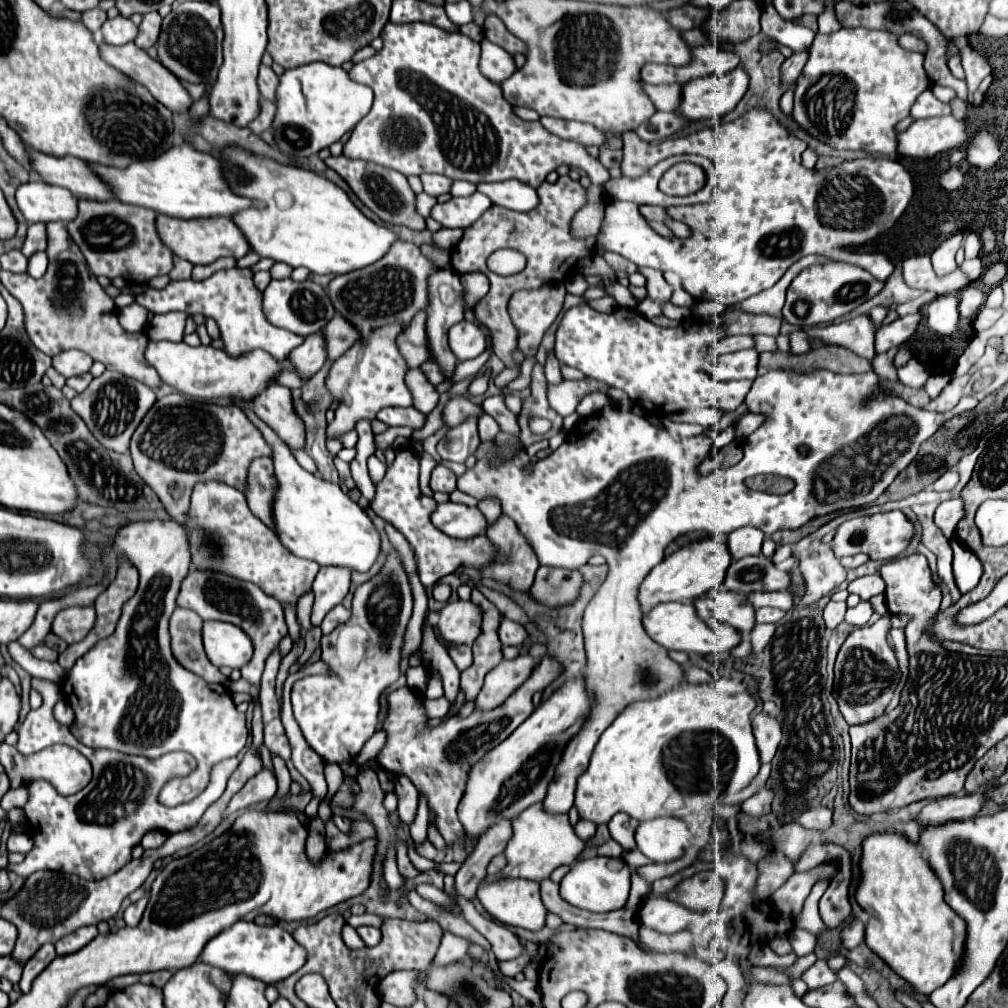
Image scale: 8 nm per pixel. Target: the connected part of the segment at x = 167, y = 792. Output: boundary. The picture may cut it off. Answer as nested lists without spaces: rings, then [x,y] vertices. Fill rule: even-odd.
[[[174,520],[132,522],[132,524],[124,526],[118,532],[110,552],[104,554],[104,566],[106,566],[107,574],[100,584],[77,586],[70,589],[68,594],[62,596],[60,600],[42,602],[32,626],[18,638],[18,642],[24,648],[32,648],[32,646],[44,643],[46,636],[51,631],[52,618],[56,616],[56,610],[60,610],[62,606],[92,604],[96,594],[100,594],[100,590],[105,590],[116,577],[117,553],[126,554],[132,560],[132,564],[138,568],[140,586],[138,586],[138,592],[124,604],[124,614],[122,614],[114,634],[100,640],[90,652],[86,652],[72,666],[72,670],[64,682],[62,696],[66,698],[66,702],[72,706],[72,710],[76,714],[76,720],[70,726],[70,730],[84,746],[90,746],[90,748],[110,748],[110,750],[120,750],[124,754],[138,754],[138,756],[148,756],[148,758],[158,758],[158,756],[174,752],[174,750],[182,750],[182,752],[192,754],[198,762],[196,770],[190,772],[188,776],[175,777],[168,781],[158,796],[160,804],[178,806],[178,804],[192,800],[196,794],[200,794],[200,790],[204,790],[204,786],[208,784],[208,774],[210,774],[212,764],[216,764],[224,758],[238,756],[238,752],[246,746],[246,738],[248,738],[244,714],[240,714],[236,710],[230,692],[224,688],[212,690],[200,676],[184,670],[172,658],[172,652],[170,652],[168,620],[176,608],[176,594],[180,590],[180,582],[188,574],[190,562],[192,562],[190,540],[188,540],[188,532],[184,530],[184,526],[180,526]]]

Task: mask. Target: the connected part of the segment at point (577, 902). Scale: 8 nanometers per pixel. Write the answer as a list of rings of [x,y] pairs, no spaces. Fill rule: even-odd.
[[[604,856],[584,858],[576,862],[576,866],[570,866],[570,872],[560,882],[562,898],[572,906],[590,912],[610,912],[624,908],[628,900],[628,890],[630,890],[630,868],[622,858],[604,858]]]

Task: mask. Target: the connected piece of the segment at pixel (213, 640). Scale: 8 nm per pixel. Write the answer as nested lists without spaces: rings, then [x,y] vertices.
[[[204,622],[202,638],[208,660],[218,668],[242,668],[254,654],[250,636],[242,628],[228,622]]]

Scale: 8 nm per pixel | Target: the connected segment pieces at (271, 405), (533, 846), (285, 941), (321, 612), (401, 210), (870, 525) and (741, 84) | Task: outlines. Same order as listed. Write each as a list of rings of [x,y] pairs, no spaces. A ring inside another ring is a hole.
[[[272,384],[252,398],[254,414],[264,420],[290,448],[304,448],[304,426],[296,418],[290,402],[290,388]]]
[[[538,802],[536,806],[524,810],[518,820],[514,820],[514,834],[504,850],[506,866],[496,874],[496,878],[526,878],[542,882],[558,866],[572,864],[576,856],[580,856],[584,846],[586,844],[576,836],[567,814],[544,814],[544,808]]]
[[[238,920],[234,922],[228,930],[222,930],[216,938],[212,938],[208,942],[208,946],[202,950],[202,962],[216,966],[228,974],[246,974],[252,976],[256,980],[262,980],[266,984],[274,984],[274,982],[282,982],[288,976],[292,976],[294,972],[298,972],[304,964],[306,964],[306,950],[292,938],[292,934],[288,934],[282,926],[274,924],[274,926],[258,926],[256,922],[246,922],[246,920]]]
[[[322,566],[314,580],[314,606],[312,606],[312,626],[320,626],[324,616],[338,606],[350,588],[350,570],[340,570],[338,566]]]
[[[328,156],[326,166],[336,170],[346,182],[348,186],[354,190],[354,194],[374,212],[380,216],[380,220],[390,222],[390,224],[404,224],[412,230],[426,230],[426,222],[422,216],[416,214],[414,210],[414,192],[410,190],[406,176],[396,172],[396,170],[386,170],[378,164],[372,162],[364,162],[364,160],[352,160],[346,156]]]
[[[892,510],[892,512],[882,512],[882,514],[872,514],[872,516],[860,516],[860,518],[850,518],[842,522],[836,528],[834,540],[832,540],[832,550],[836,558],[842,556],[854,556],[854,554],[868,554],[870,560],[880,560],[880,562],[890,562],[896,560],[912,542],[914,538],[914,524],[904,516],[902,510]]]
[[[738,66],[736,70],[716,78],[694,78],[682,86],[682,98],[674,114],[684,120],[722,118],[742,100],[748,88],[748,74]]]

